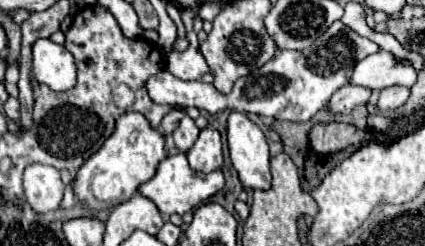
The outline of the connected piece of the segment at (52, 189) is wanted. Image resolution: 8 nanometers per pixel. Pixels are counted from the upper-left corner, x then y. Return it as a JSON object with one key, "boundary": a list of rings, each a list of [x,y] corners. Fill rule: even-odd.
{"boundary":[[[30,164],[24,168],[22,182],[24,196],[36,214],[46,214],[60,206],[64,184],[60,180],[60,172],[54,166]]]}

